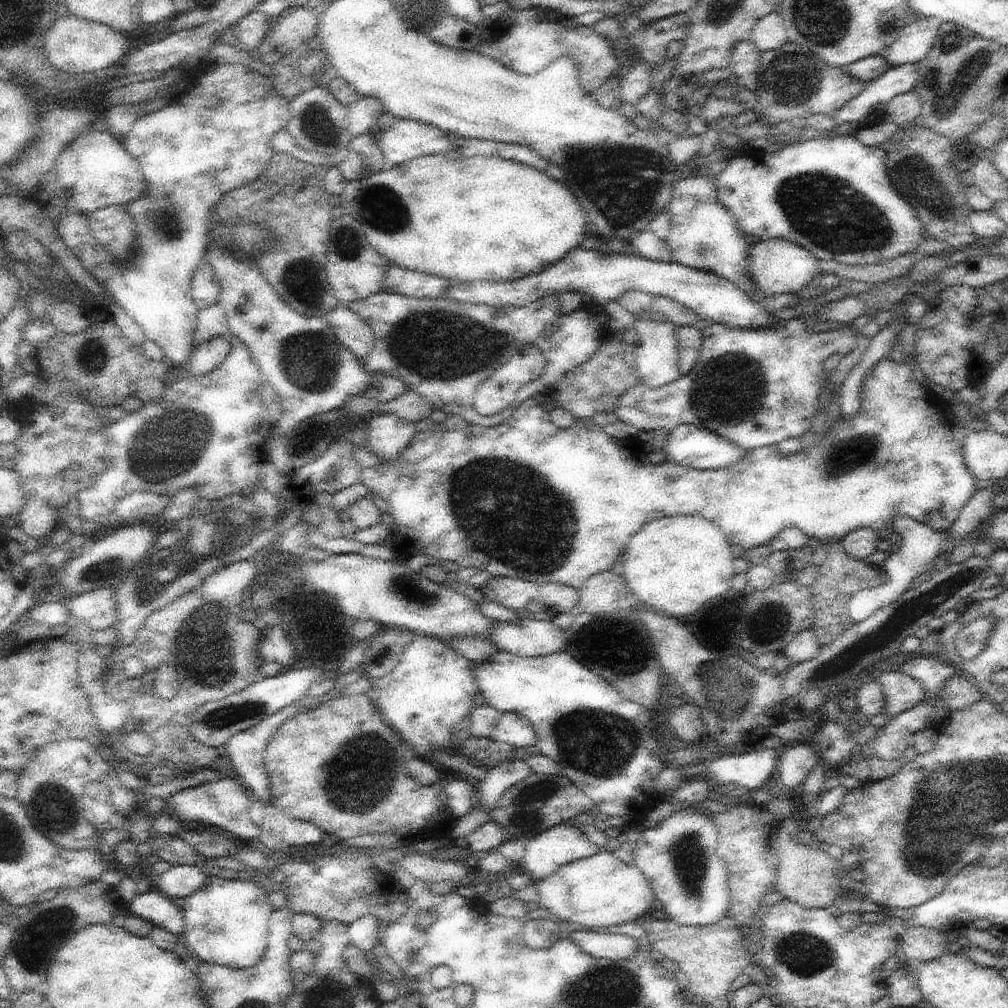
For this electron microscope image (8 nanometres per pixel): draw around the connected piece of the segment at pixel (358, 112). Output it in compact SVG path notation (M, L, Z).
M361 98L357 102L353 102L351 106L347 106L347 116L345 116L345 124L347 124L347 132L351 134L351 140L355 140L357 136L375 130L377 126L377 118L385 112L383 104L375 98Z

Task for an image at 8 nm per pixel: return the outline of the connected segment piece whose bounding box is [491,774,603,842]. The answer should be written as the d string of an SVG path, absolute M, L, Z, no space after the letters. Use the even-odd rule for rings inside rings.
M531 774L527 780L511 786L501 796L499 804L491 810L493 822L497 822L505 830L507 840L521 838L527 842L531 842L535 836L539 836L541 832L545 832L561 822L573 820L577 814L589 814L595 822L599 818L603 818L603 814L599 814L597 804L587 794L581 794L581 790L561 774L559 776Z

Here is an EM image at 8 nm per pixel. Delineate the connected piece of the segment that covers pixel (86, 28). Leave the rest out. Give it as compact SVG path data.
M65 16L57 18L53 26L45 32L43 50L47 60L65 74L83 74L83 72L97 72L107 66L119 66L119 62L129 54L129 36L117 32L107 24L99 24L93 20Z

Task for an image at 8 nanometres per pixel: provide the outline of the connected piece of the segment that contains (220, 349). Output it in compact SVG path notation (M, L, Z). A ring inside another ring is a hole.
M215 336L215 338L203 340L193 350L193 358L185 370L191 370L191 374L197 374L199 378L205 374L211 374L223 364L223 360L229 356L229 352L231 352L229 338Z

